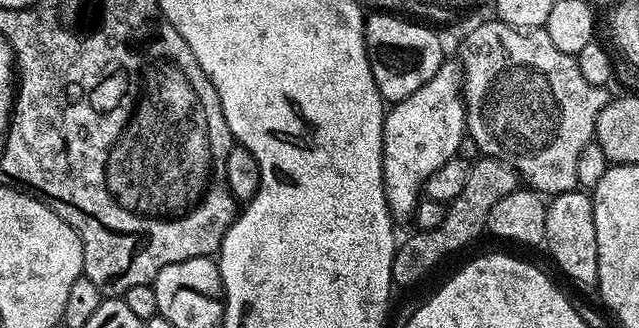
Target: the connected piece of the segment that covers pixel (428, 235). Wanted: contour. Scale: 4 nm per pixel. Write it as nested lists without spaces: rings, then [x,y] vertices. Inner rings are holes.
[[[480,156],[471,165],[469,180],[461,190],[461,195],[446,206],[447,214],[441,223],[432,229],[419,229],[395,250],[391,280],[396,286],[415,285],[434,265],[439,265],[450,253],[471,245],[479,236],[484,236],[487,227],[487,216],[493,211],[493,203],[497,199],[505,199],[515,189],[520,188],[521,178],[514,169],[510,169],[503,161],[495,157]]]

